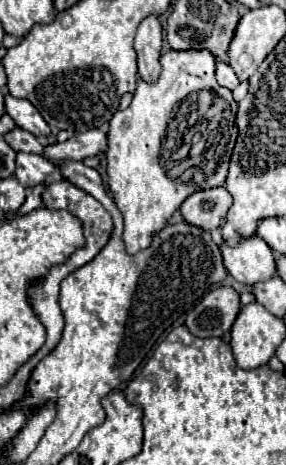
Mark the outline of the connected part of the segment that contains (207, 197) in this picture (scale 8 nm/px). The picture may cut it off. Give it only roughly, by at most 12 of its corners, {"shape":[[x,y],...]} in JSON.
{"shape":[[227,188],[191,194],[181,216],[217,230],[231,208]]}

